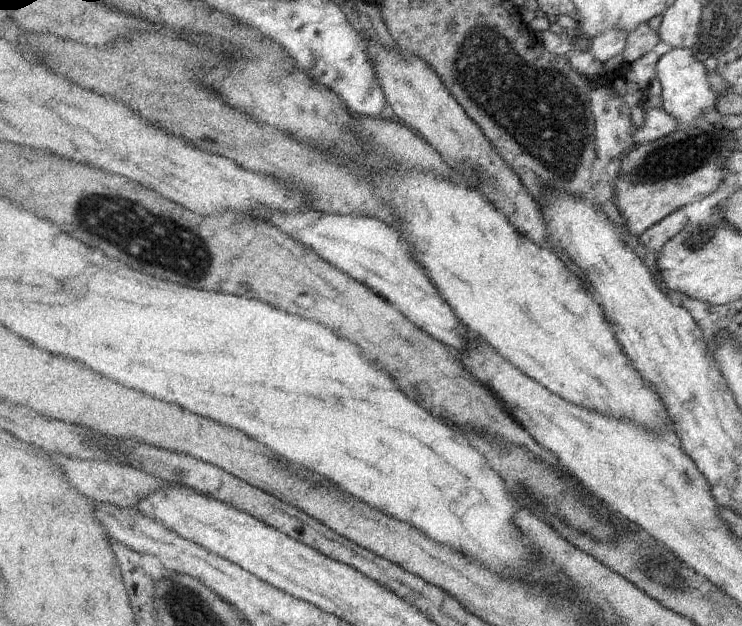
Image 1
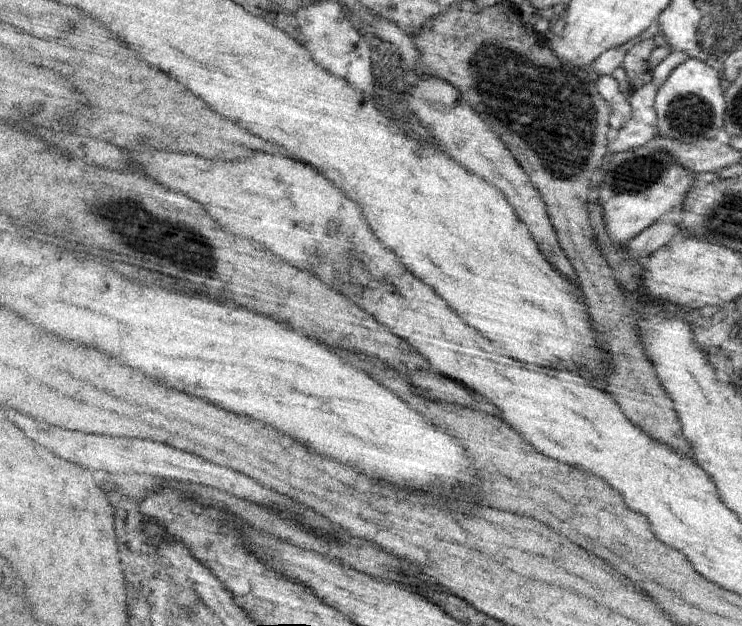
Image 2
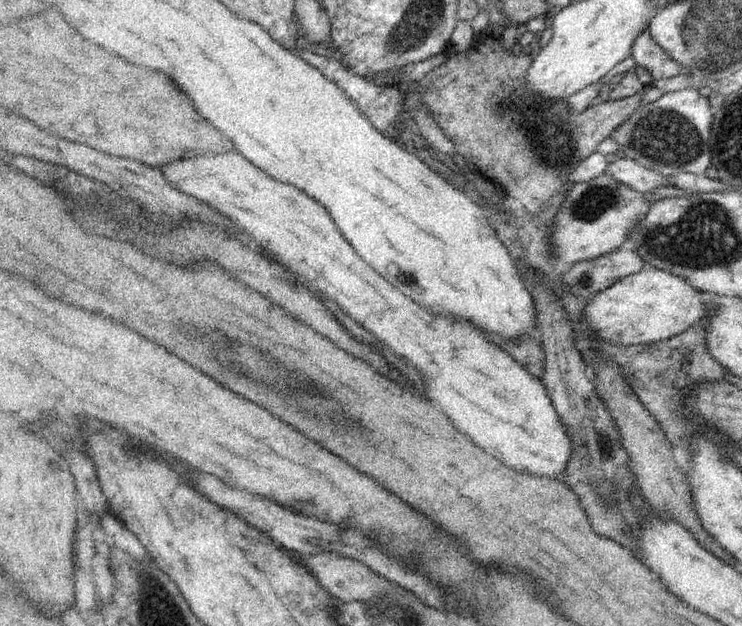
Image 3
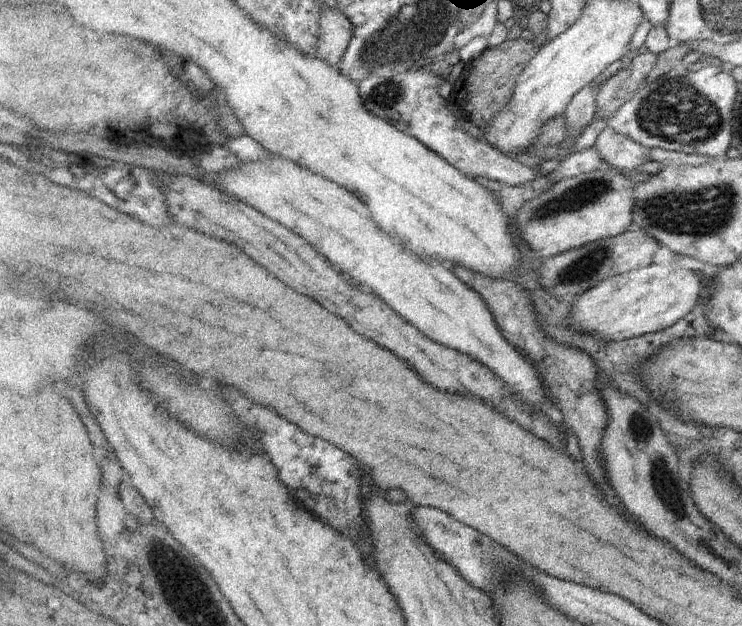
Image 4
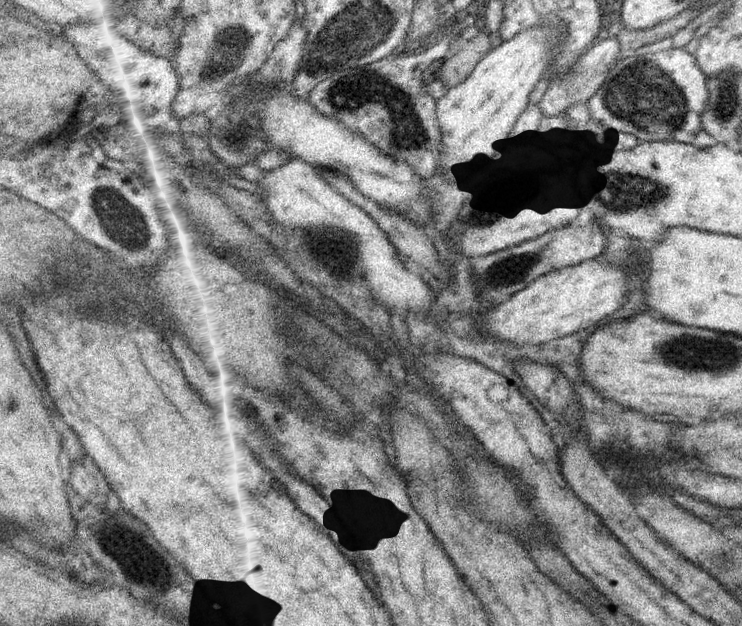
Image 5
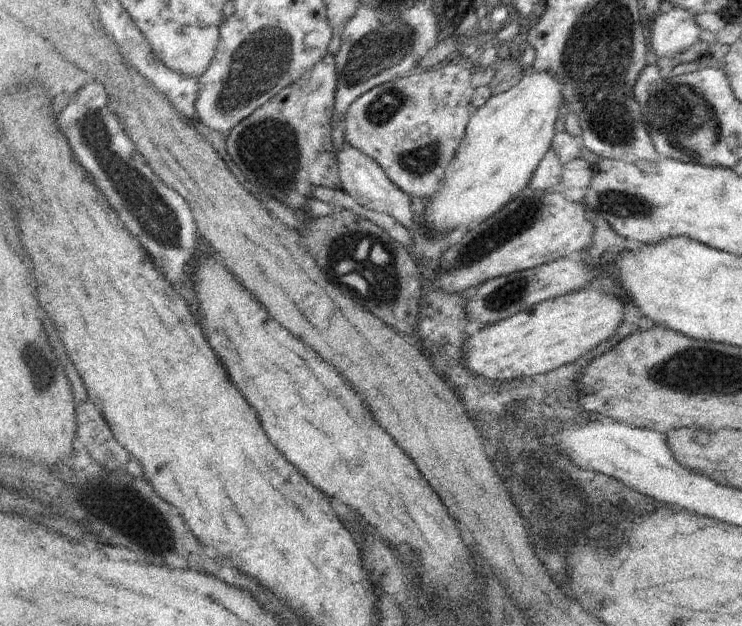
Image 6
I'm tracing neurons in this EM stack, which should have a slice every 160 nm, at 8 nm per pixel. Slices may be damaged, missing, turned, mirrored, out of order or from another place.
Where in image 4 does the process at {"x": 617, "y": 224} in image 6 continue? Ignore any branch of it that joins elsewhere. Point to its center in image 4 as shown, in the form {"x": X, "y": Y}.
{"x": 728, "y": 211}

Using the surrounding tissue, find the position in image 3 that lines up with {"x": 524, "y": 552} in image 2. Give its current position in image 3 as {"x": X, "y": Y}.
{"x": 488, "y": 569}

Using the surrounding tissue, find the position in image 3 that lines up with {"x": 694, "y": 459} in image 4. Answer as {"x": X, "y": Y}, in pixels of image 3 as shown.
{"x": 662, "y": 483}

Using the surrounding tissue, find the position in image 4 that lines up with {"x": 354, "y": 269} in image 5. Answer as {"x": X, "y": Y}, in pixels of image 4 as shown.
{"x": 387, "y": 279}

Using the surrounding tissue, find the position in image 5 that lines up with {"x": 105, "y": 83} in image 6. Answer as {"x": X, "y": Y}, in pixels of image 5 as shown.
{"x": 70, "y": 93}

